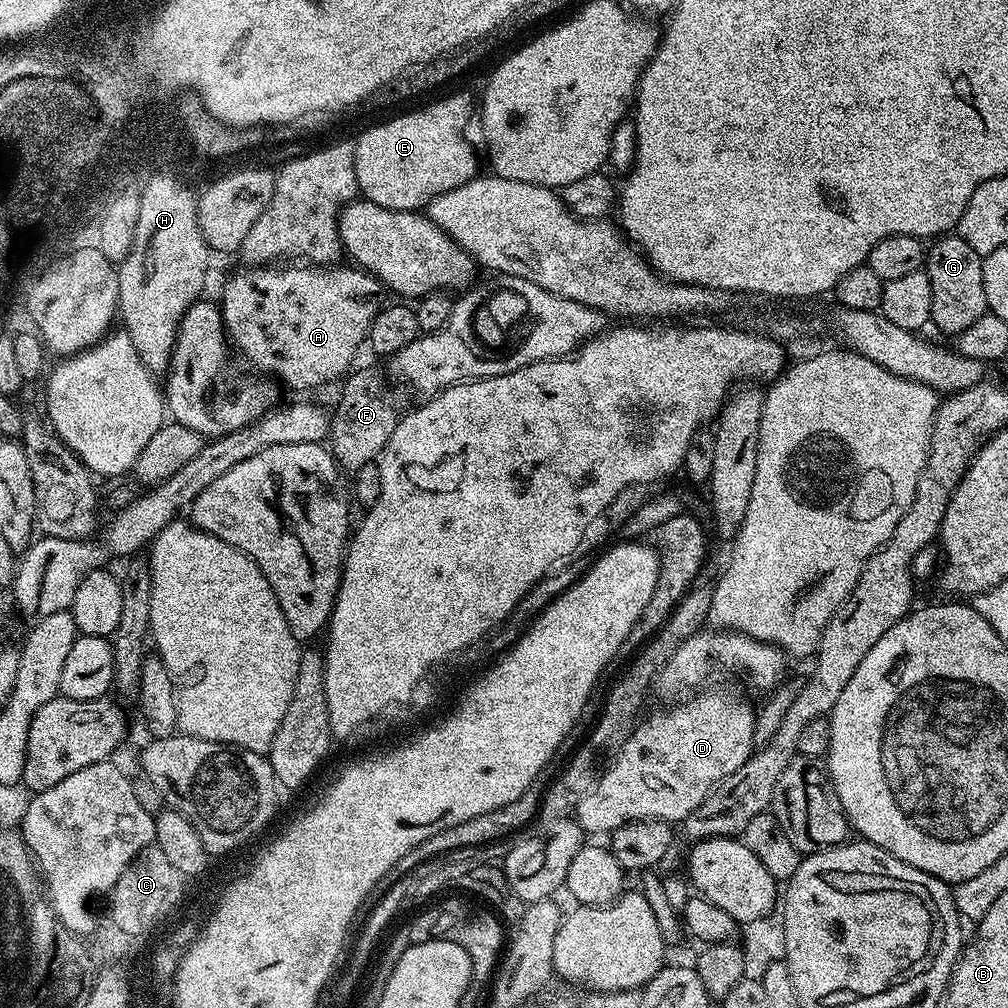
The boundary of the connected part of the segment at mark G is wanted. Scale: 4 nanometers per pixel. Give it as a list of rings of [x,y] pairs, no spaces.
[[[945,234],[935,241],[933,248],[926,252],[926,271],[930,278],[932,295],[931,327],[940,332],[949,332],[952,338],[959,336],[966,326],[974,326],[978,318],[988,312],[986,286],[982,286],[983,259],[966,246],[958,234]]]

